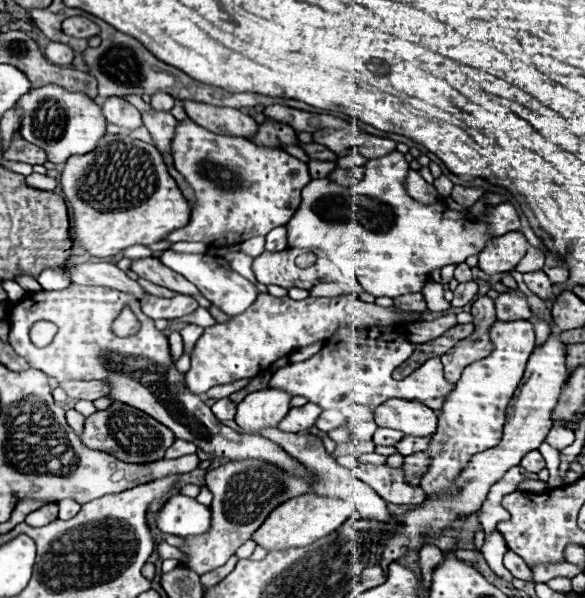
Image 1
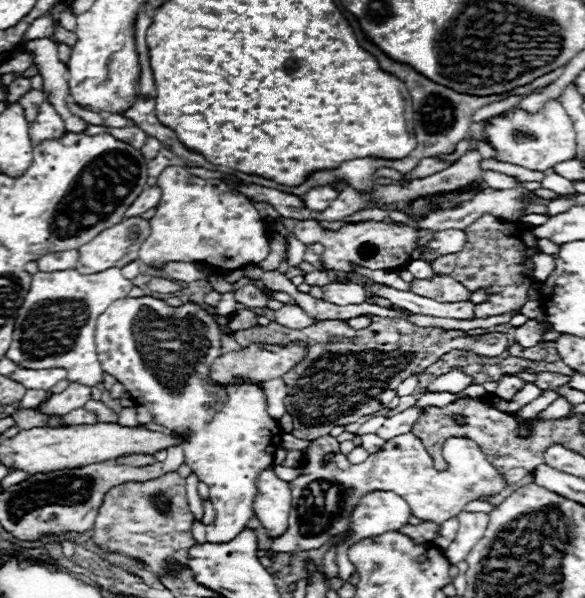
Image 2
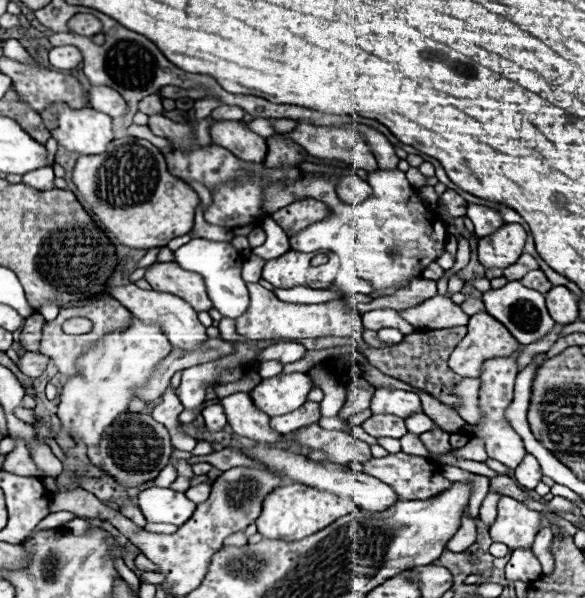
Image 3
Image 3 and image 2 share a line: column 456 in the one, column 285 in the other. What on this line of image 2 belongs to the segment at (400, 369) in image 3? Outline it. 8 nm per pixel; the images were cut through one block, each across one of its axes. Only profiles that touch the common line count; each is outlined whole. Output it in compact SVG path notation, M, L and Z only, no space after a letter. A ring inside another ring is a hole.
M372 316L372 324L364 330L352 330L342 320L324 320L316 326L290 330L276 322L268 326L252 326L234 332L240 346L252 342L284 344L284 342L312 342L306 360L284 374L288 386L286 410L294 420L292 434L300 440L316 440L330 434L334 426L358 422L358 418L388 408L396 396L396 388L412 374L424 372L432 362L450 350L468 350L478 356L498 356L508 348L506 334L490 332L482 336L468 336L462 330L420 328L404 318ZM328 338L356 338L356 342L328 342Z

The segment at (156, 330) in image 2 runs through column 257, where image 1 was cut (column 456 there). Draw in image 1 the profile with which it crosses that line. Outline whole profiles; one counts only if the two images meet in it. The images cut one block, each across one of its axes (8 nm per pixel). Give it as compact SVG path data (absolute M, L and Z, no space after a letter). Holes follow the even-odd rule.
M496 320L490 326L490 340L494 344L490 356L466 366L460 380L454 384L452 394L444 400L444 408L438 416L438 430L436 434L432 434L426 448L430 464L420 480L420 488L426 492L426 496L456 494L454 480L464 470L468 460L474 454L498 446L502 440L506 406L516 386L520 384L532 348L536 348L534 326L528 320L514 320L514 322Z

